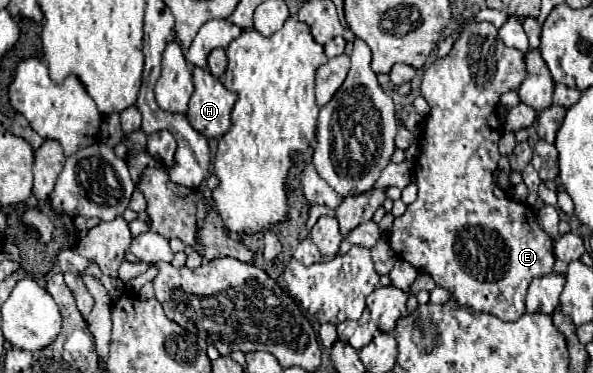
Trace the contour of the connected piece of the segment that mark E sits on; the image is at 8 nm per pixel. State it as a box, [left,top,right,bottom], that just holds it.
[389,20,555,322]

